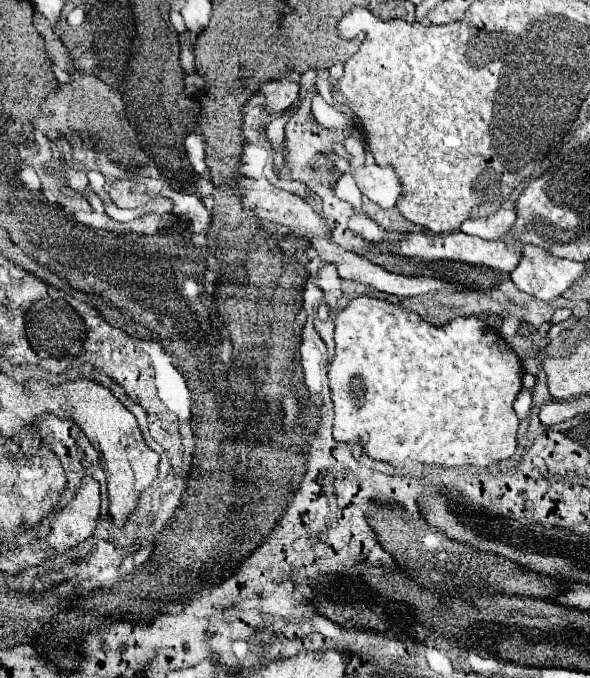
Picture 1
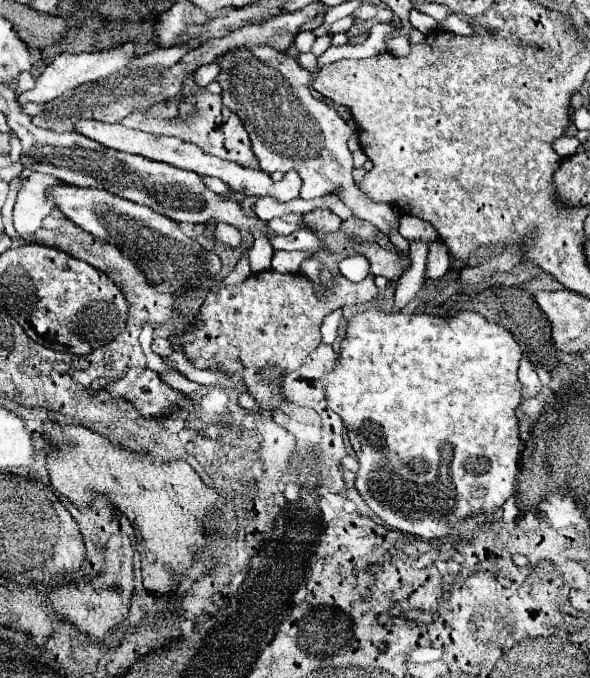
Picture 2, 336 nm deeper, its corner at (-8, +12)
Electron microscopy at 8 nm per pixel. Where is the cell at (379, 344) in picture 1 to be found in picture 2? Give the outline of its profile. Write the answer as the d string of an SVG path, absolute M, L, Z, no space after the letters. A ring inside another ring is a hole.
M375 308L357 312L351 316L345 328L345 338L341 340L341 350L333 372L323 376L325 396L329 408L339 414L343 420L349 442L359 458L359 472L357 472L357 490L365 498L367 506L391 528L421 536L425 540L445 538L451 532L451 524L473 516L477 512L493 514L499 510L505 500L515 492L515 474L519 468L521 456L521 438L519 438L519 418L517 406L521 404L521 382L519 382L519 362L521 362L521 346L517 344L515 336L505 330L503 326L489 322L485 316L473 310L459 310L453 316L429 316L429 314L403 314L403 312L385 312Z

